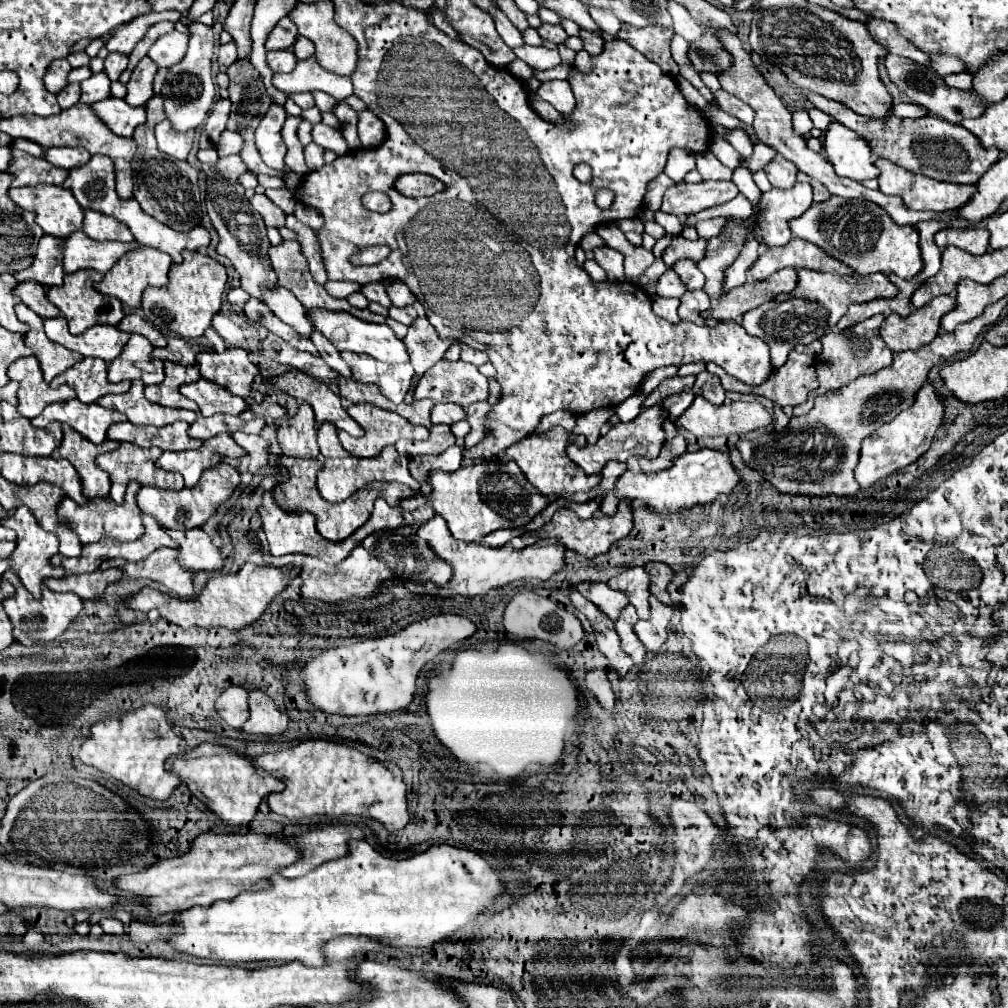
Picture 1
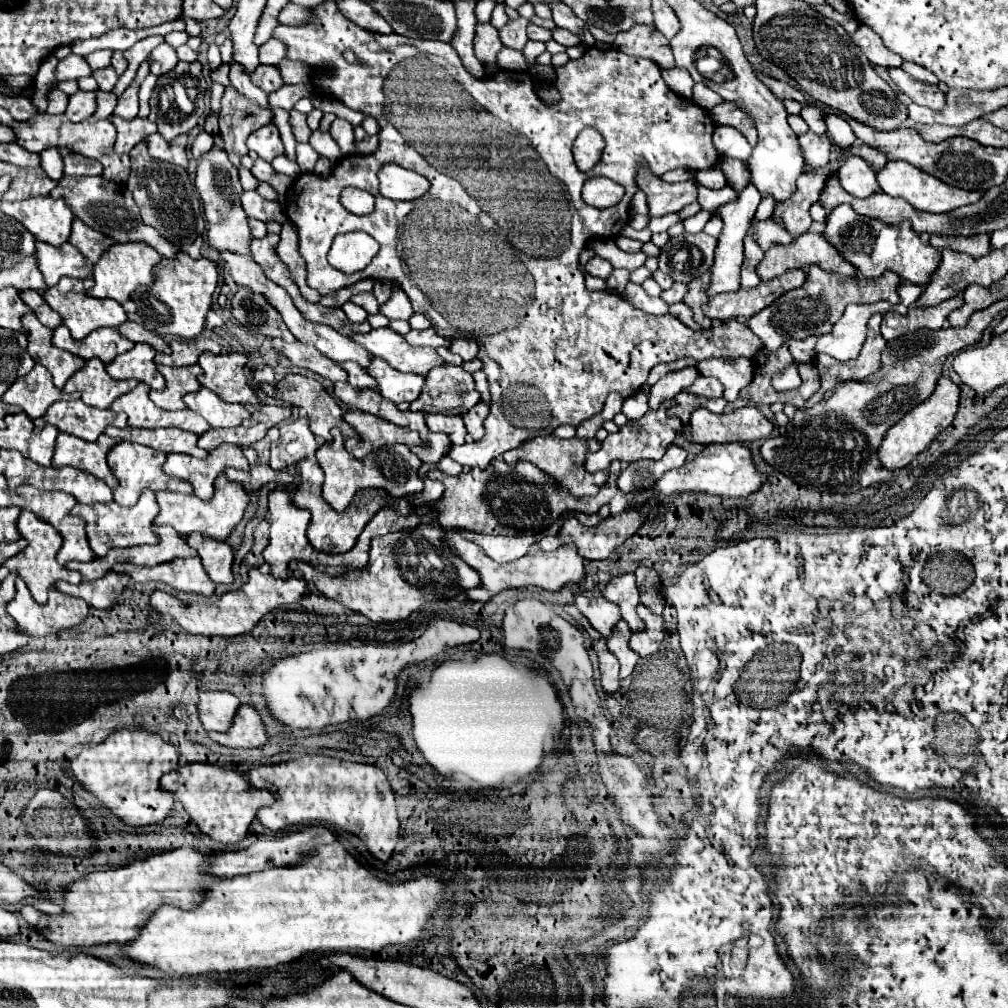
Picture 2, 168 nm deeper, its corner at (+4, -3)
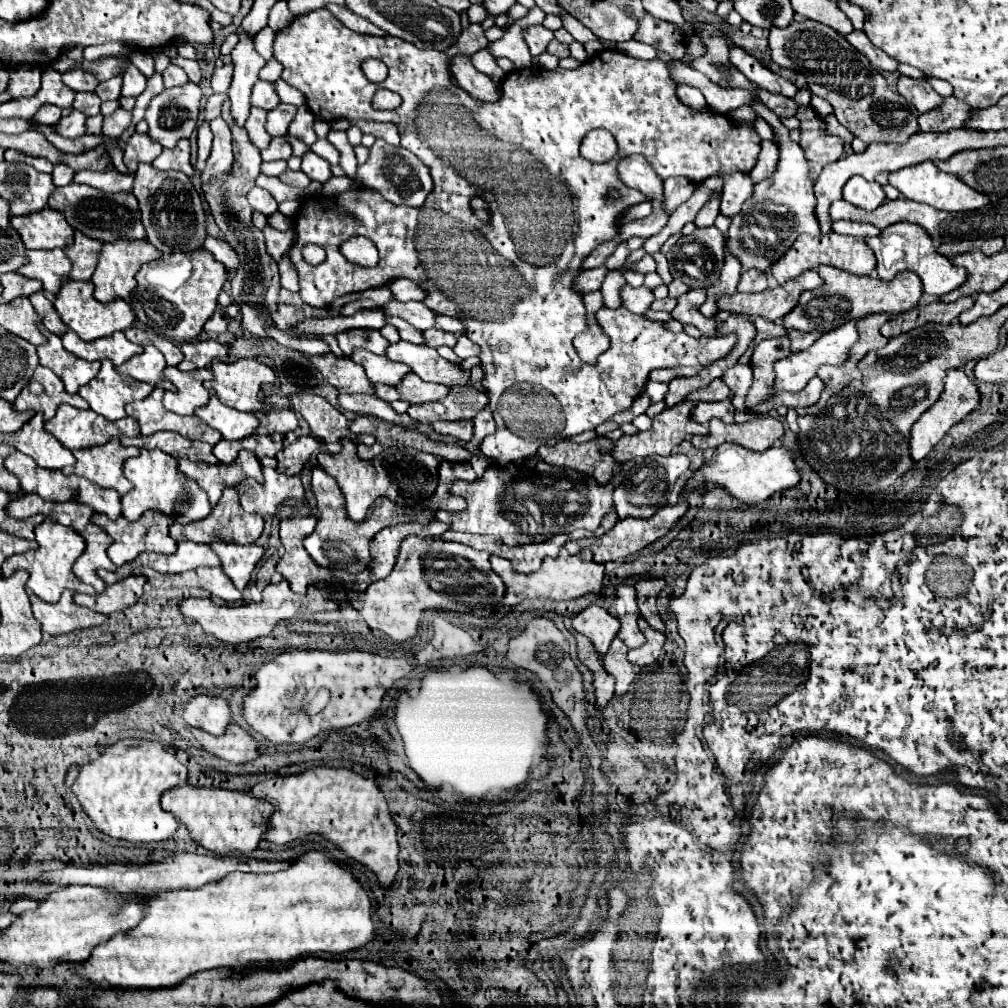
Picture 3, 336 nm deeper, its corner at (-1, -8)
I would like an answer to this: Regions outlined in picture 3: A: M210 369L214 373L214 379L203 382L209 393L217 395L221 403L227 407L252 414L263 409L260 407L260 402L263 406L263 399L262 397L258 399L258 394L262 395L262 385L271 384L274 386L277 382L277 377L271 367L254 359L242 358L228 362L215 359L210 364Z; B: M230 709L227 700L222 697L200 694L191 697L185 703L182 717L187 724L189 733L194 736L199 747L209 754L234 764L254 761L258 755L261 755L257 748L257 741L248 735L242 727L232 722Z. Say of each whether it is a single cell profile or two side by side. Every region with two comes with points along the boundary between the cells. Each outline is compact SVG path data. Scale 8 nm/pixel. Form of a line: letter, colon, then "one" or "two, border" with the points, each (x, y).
A: one
B: two, border (231, 721), (224, 731), (218, 735), (206, 732), (202, 728), (191, 725), (187, 726)

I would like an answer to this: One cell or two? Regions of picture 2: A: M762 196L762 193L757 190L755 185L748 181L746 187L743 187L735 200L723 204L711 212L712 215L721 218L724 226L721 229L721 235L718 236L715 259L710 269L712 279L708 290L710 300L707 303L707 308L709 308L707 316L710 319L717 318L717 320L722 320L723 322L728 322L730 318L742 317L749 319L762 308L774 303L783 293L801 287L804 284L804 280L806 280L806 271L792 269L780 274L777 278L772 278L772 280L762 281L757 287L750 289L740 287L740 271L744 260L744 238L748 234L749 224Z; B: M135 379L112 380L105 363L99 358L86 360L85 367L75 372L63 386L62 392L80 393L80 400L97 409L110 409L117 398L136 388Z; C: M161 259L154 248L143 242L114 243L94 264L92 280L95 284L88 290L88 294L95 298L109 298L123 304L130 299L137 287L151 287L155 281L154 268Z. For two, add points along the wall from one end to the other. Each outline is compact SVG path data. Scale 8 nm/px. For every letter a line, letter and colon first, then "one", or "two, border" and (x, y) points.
A: two, border (740, 287), (732, 291), (717, 293), (710, 297)
B: one
C: one

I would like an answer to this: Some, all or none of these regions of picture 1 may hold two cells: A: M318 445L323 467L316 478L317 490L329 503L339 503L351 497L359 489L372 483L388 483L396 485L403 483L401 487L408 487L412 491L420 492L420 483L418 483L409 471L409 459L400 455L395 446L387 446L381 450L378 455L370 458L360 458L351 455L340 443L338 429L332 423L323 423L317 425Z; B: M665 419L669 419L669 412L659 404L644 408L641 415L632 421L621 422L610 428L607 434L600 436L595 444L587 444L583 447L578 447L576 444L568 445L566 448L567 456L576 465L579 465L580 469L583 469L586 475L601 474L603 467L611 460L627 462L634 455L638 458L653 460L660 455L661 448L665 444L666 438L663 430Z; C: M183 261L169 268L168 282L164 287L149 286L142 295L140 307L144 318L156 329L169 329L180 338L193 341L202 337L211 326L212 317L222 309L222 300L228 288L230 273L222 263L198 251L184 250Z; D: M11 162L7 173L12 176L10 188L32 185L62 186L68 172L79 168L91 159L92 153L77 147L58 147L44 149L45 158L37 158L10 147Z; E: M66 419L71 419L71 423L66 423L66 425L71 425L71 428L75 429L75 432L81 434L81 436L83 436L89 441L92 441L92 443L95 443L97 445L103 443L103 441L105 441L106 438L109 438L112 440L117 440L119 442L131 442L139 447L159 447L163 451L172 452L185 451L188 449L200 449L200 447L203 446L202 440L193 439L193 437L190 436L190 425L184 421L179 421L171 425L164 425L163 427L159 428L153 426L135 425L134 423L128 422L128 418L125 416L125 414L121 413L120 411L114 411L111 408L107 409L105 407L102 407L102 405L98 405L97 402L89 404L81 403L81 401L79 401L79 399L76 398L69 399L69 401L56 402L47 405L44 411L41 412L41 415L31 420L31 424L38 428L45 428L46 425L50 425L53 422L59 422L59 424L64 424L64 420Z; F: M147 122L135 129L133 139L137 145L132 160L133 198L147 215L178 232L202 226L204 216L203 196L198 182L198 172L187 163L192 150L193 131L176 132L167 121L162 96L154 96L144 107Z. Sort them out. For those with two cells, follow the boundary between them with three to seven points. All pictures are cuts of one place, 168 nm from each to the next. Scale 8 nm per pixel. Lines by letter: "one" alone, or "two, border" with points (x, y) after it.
A: one
B: one
C: one
D: two, border (43, 158), (55, 166), (67, 172)
E: two, border (127, 422), (115, 422), (106, 431), (107, 437)
F: two, border (166, 118), (154, 128), (155, 143), (158, 149), (167, 155), (185, 160)

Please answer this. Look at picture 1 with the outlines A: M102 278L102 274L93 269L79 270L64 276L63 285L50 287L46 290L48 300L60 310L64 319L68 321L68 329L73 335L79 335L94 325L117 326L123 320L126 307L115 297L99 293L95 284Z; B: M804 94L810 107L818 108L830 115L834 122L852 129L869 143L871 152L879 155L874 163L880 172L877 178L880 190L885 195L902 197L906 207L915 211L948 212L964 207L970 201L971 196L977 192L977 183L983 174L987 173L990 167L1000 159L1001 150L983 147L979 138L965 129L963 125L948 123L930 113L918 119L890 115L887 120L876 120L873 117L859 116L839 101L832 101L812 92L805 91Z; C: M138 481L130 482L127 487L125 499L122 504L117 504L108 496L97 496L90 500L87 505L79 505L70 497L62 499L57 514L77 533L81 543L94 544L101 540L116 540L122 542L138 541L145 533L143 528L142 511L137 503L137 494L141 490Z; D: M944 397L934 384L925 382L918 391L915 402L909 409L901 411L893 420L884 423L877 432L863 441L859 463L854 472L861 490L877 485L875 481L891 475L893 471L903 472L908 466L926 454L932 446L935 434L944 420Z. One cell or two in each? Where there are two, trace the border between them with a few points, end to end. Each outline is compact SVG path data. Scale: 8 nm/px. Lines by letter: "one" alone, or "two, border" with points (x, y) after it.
A: one
B: two, border (879, 158), (892, 160), (912, 172), (921, 172), (936, 180), (974, 184), (976, 186)
C: one
D: one

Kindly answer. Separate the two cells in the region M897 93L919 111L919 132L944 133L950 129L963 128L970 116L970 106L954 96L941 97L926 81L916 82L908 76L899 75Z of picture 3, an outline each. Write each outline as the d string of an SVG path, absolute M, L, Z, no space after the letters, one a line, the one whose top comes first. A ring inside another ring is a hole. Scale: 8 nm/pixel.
M899 75L896 90L897 93L900 93L900 96L904 96L907 101L911 101L919 114L939 108L943 101L943 97L928 82L916 82L915 79L904 75Z
M954 96L943 98L939 108L918 116L919 132L944 133L950 129L963 128L970 116L970 106Z

